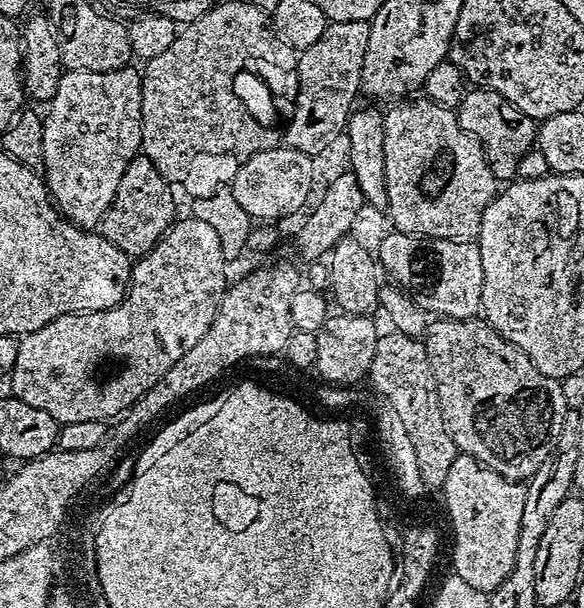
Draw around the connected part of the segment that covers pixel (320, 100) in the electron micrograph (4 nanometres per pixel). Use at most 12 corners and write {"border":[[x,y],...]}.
{"border":[[326,22],[297,56],[284,146],[318,157],[361,91],[369,23]]}

